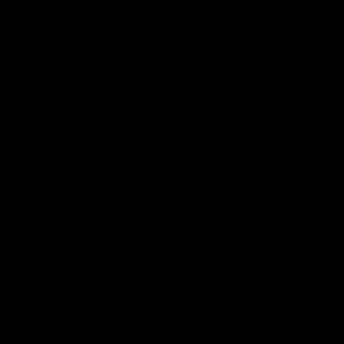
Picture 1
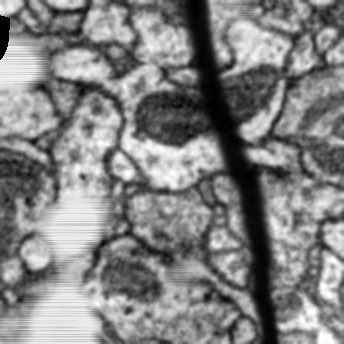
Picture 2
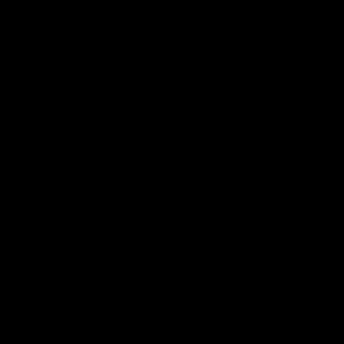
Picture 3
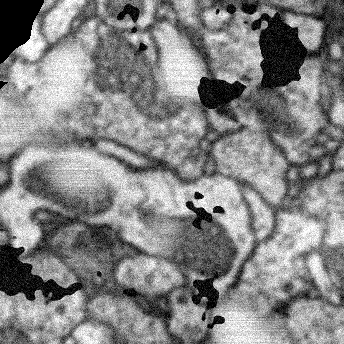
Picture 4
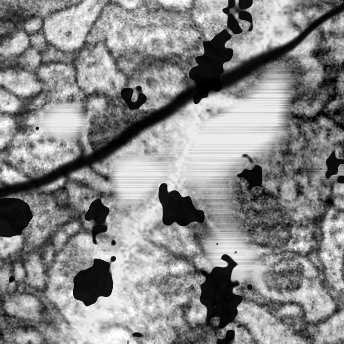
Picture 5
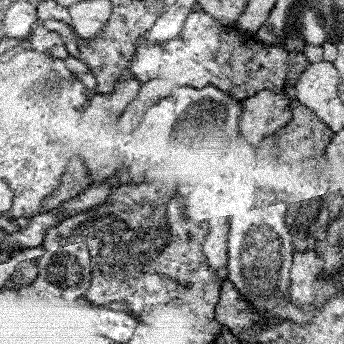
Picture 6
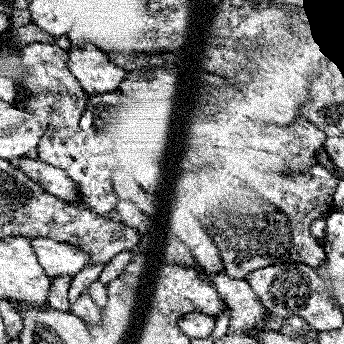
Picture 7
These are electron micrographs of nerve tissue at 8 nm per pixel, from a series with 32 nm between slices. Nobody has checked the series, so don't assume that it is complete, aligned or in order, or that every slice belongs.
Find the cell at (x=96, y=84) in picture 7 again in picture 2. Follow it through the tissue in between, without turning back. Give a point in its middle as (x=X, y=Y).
(x=106, y=25)

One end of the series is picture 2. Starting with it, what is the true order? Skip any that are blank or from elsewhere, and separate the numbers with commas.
2, 4, 5, 6, 7

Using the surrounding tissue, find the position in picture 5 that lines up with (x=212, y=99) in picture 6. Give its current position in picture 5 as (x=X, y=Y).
(x=92, y=134)

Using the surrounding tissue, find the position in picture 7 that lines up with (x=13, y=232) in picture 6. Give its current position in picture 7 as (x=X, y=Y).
(x=233, y=308)

